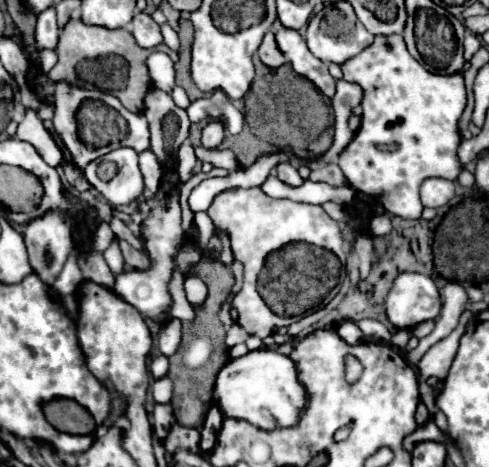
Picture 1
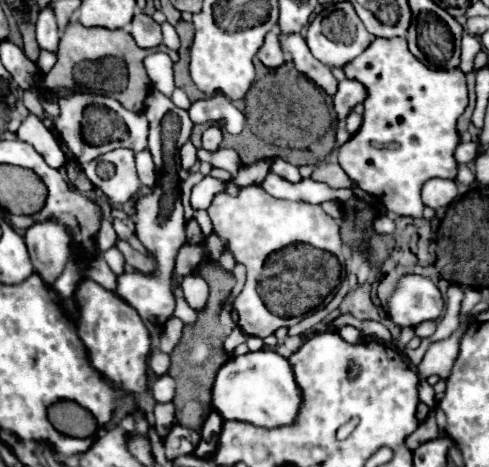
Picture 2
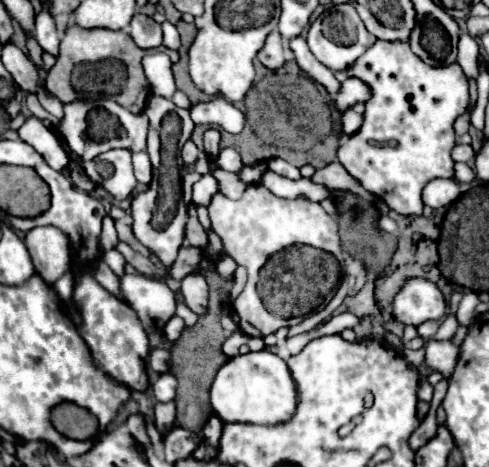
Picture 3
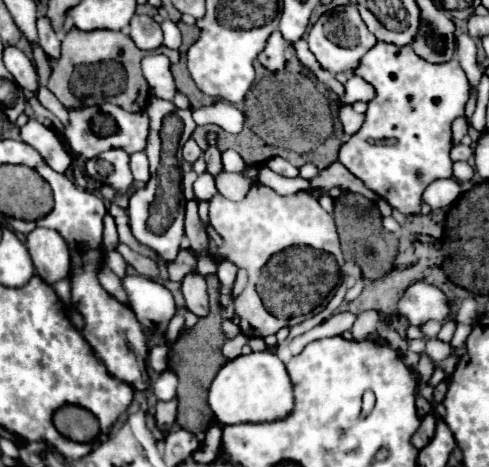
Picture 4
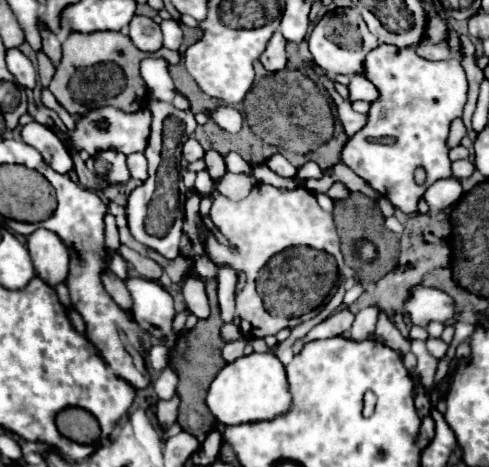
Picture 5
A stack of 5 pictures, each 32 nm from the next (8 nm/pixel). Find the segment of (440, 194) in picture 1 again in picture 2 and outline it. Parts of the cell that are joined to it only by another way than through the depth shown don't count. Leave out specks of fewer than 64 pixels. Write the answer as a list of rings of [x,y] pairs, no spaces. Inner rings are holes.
[[[432,178],[422,188],[422,202],[430,208],[448,206],[456,196],[458,196],[458,188],[456,188],[454,180]]]

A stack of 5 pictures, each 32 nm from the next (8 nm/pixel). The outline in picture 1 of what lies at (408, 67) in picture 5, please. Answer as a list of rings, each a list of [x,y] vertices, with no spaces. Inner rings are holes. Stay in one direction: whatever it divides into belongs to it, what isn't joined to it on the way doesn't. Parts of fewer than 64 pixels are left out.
[[[376,36],[374,44],[362,50],[358,56],[350,58],[342,64],[344,80],[356,82],[364,90],[362,100],[362,124],[354,134],[352,142],[340,152],[338,166],[342,168],[344,176],[348,178],[354,190],[360,190],[368,196],[374,196],[386,212],[400,216],[400,218],[420,218],[422,216],[422,202],[418,188],[426,178],[438,176],[446,180],[456,180],[460,174],[460,162],[456,158],[456,150],[460,144],[458,134],[458,118],[466,106],[466,86],[462,72],[456,76],[440,76],[428,72],[416,58],[410,56],[406,50],[404,38],[394,36]]]

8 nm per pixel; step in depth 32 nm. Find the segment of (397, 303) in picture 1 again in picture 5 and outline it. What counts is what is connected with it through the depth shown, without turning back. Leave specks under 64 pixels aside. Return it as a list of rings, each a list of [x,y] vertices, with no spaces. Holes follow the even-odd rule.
[[[416,286],[410,292],[410,298],[404,302],[404,310],[410,314],[412,322],[426,328],[428,322],[448,322],[456,316],[454,298],[446,292],[426,286]]]

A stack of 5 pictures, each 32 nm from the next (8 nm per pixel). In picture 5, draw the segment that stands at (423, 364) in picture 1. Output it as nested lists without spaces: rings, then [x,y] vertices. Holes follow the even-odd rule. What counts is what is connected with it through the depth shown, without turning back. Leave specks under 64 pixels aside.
[[[428,338],[428,352],[434,356],[434,358],[442,358],[444,354],[446,354],[446,350],[448,350],[448,344],[446,342],[442,342],[440,338]]]

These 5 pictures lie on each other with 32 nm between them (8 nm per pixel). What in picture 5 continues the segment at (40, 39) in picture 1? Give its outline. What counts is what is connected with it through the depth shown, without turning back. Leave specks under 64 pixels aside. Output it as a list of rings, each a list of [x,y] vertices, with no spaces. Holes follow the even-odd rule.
[[[42,28],[40,34],[42,34],[42,50],[44,50],[44,54],[46,54],[54,64],[58,64],[58,62],[62,60],[62,50],[60,50],[58,38],[56,38],[50,30],[46,30],[46,28]]]

